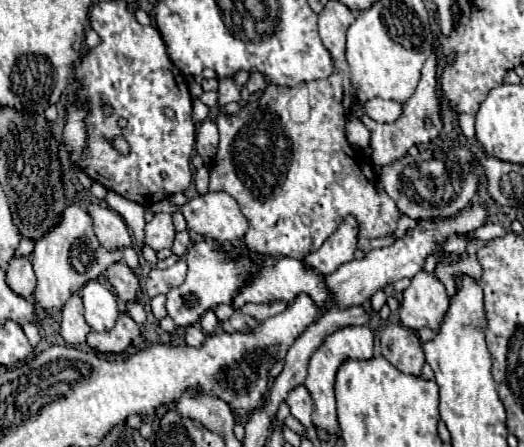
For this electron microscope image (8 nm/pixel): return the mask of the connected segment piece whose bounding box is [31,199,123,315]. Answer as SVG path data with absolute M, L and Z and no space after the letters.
M73 199L67 203L59 223L55 229L49 229L37 243L35 251L31 255L31 263L37 275L37 289L35 289L35 303L41 311L57 315L63 307L63 303L75 295L87 281L97 279L103 269L107 269L111 263L121 261L123 251L107 251L99 245L95 233L93 233L93 223L85 207Z

